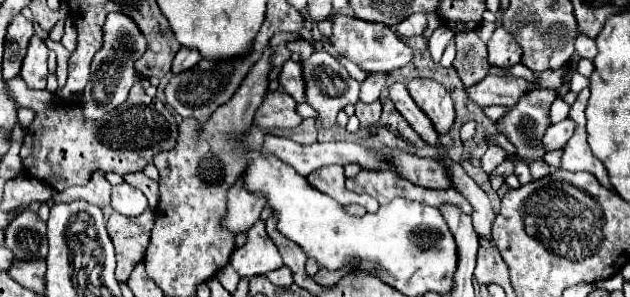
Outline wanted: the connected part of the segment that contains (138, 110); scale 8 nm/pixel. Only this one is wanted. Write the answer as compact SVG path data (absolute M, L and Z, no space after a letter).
M134 83L126 103L106 115L104 119L90 123L82 117L80 107L60 107L54 111L42 111L26 129L24 145L20 151L24 169L52 185L56 191L64 191L72 185L86 185L94 171L114 171L118 175L142 171L152 157L160 151L170 151L178 139L178 123L170 109L160 99L150 99L142 83Z

